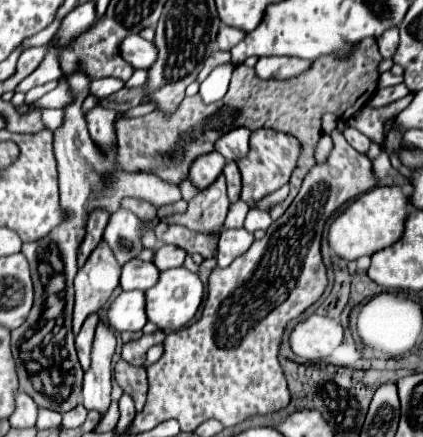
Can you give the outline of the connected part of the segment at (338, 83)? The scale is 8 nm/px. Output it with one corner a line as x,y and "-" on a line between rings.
367,37
351,49
351,57
319,57
319,61
311,63
307,73
291,79
269,79
263,81
255,75
255,69
247,65
239,65
233,71
233,79
229,85
227,95
211,105
205,105
199,95
185,97
181,107
171,119
165,119
163,113
149,113
143,117
127,119
119,117
115,121
119,151
115,169
127,169
127,173
155,173
159,179
167,181
169,185
179,185
183,177
189,173
191,163
205,153
213,151
213,145
223,133
229,133
235,127
255,129
275,129
287,135
293,135
301,143
301,155
297,167
289,181
289,195
279,205
271,207
271,219
279,219
285,209
291,205
303,177
315,165
315,147
321,137
321,117
325,113
333,113
339,119
351,119
375,93
379,81
379,63
381,53
377,49
377,41

